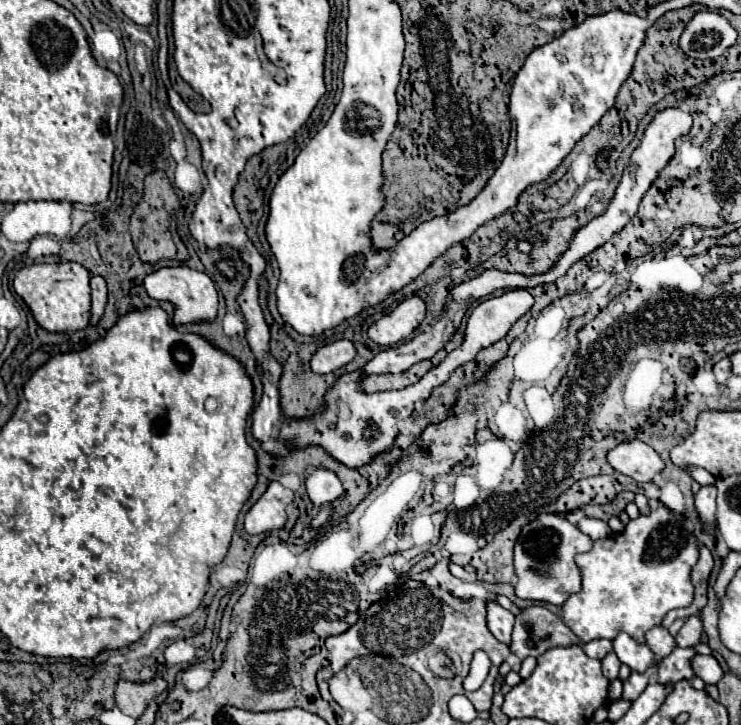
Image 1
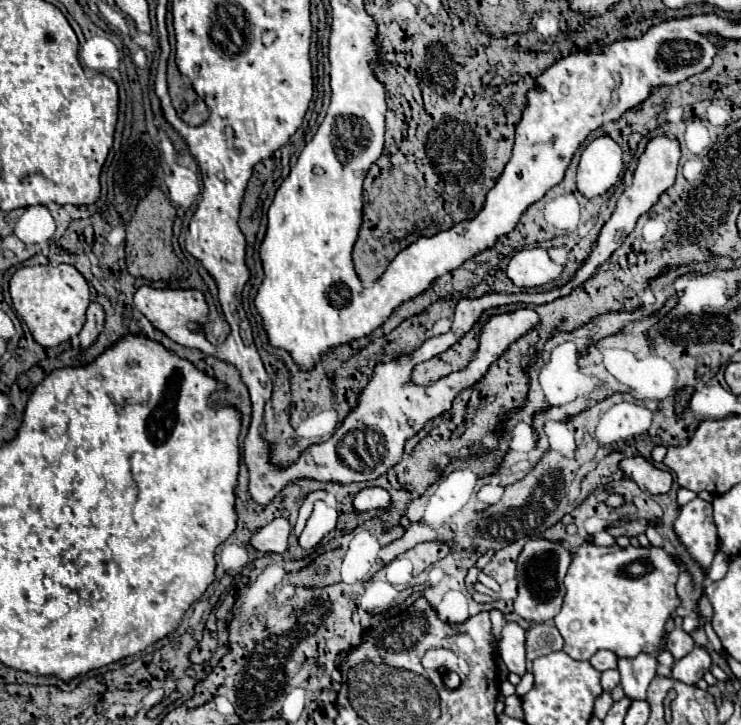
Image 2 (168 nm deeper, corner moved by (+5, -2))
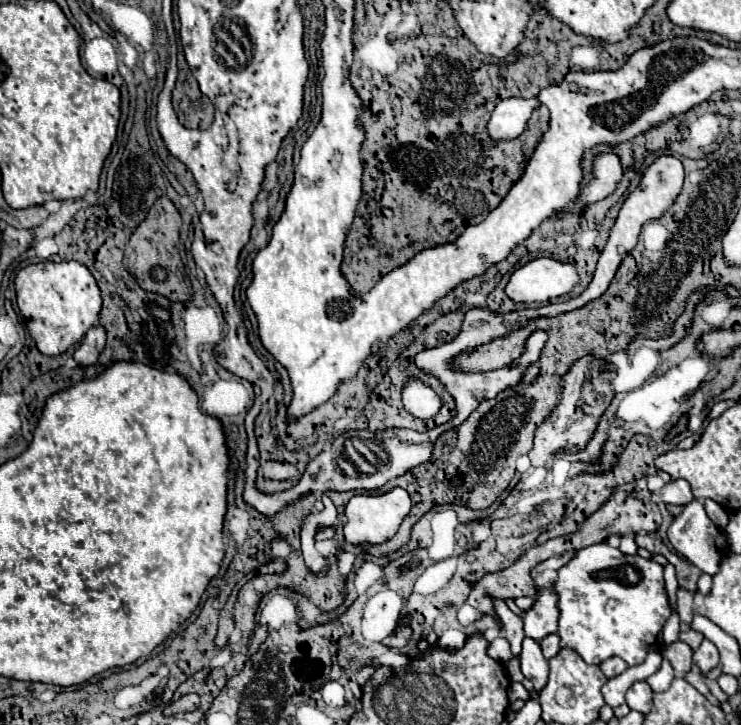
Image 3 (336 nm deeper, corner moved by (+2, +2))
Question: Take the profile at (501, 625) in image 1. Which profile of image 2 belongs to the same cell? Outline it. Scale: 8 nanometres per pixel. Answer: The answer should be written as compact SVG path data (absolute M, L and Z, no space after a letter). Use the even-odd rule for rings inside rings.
M506 621L502 627L502 635L498 639L498 653L506 663L508 671L520 675L526 669L526 653L524 653L524 629L516 621Z

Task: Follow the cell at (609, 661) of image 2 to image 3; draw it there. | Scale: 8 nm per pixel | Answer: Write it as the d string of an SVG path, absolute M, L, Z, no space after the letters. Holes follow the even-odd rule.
M611 657L611 659L607 659L607 661L601 663L601 671L605 673L607 679L621 675L625 669L627 669L627 663L621 657Z

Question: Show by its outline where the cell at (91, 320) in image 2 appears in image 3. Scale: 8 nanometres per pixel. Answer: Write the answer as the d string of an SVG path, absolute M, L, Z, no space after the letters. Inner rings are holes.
M97 325L93 329L87 331L85 339L81 341L81 345L77 347L77 351L73 353L73 359L79 367L89 367L89 365L95 365L101 351L105 347L105 333L103 333L103 327Z

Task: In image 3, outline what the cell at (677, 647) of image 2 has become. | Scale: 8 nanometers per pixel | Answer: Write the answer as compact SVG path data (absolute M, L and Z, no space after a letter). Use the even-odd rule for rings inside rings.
M675 641L671 645L665 645L661 653L671 663L677 677L683 677L687 671L691 671L691 667L693 667L693 659L691 659L693 651L691 651L691 647L687 643Z

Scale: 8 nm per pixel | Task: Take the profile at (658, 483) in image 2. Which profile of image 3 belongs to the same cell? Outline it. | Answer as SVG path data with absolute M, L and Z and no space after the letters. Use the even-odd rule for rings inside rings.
M683 479L679 481L671 481L667 483L661 491L659 491L659 499L665 505L689 505L691 501L695 501L693 493L691 493L691 485Z

